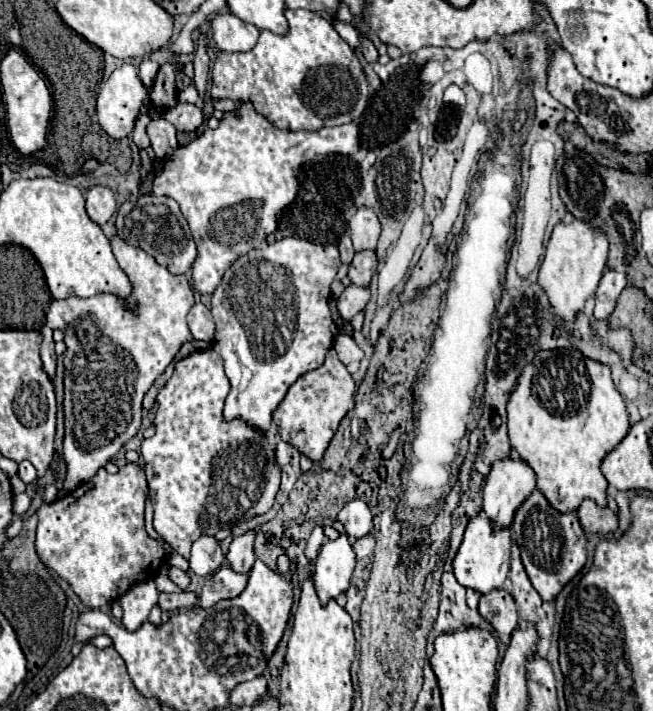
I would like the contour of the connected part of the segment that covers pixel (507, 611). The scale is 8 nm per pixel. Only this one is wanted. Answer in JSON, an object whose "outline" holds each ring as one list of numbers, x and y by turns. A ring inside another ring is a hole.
{"outline":[[493,589,479,601,479,613,495,627,499,639,509,645,511,633,517,629,517,605,505,589]]}

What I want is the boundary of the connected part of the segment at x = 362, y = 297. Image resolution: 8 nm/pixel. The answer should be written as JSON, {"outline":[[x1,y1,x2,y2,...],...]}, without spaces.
{"outline":[[347,285,343,295,337,299,337,309,339,309,339,315,345,319,345,321,351,321,351,317,359,311,365,309,369,301,369,287,357,287,357,285]]}

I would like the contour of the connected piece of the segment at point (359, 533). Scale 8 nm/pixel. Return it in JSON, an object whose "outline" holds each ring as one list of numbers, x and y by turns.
{"outline":[[351,499,337,515,337,521,345,527,345,533,351,537,351,539,357,539,357,537,363,537,371,531,373,523,371,523,373,515,367,507,365,501,361,499]]}

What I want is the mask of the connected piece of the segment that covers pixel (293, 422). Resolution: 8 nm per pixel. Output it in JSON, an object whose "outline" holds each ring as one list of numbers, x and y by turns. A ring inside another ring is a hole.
{"outline":[[331,349,325,357,325,363,319,369,301,375,273,411,273,421,279,427,281,439,297,447,301,453,309,455,311,461,319,461,329,441,333,439,341,419,347,415,349,409,353,409,353,393,355,381,345,365,339,361,335,349]]}

